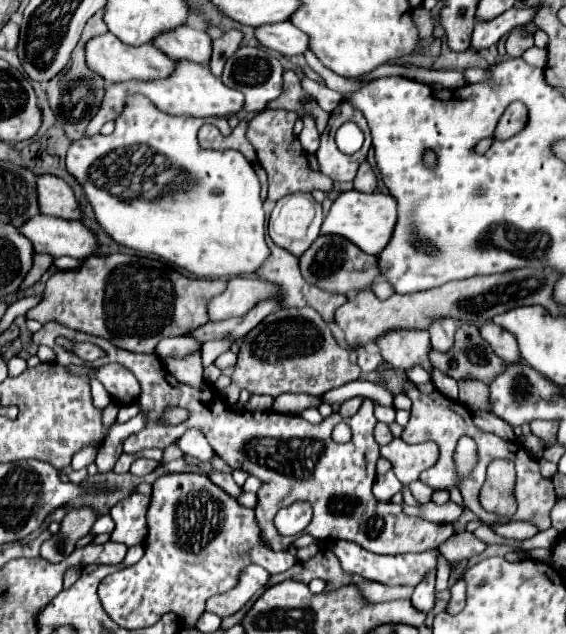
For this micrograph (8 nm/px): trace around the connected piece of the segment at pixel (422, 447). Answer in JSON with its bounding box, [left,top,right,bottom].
[380,439,438,485]

